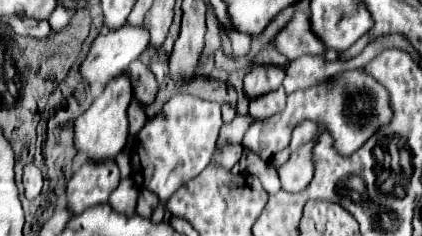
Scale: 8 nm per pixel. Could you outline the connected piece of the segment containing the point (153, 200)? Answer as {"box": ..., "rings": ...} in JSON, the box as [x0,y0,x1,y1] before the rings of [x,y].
{"box":[137,189,161,217],"rings":[[[141,189],[139,199],[137,199],[137,215],[149,217],[159,203],[161,201],[159,201],[159,197],[155,197],[155,193],[151,193],[149,189]]]}

